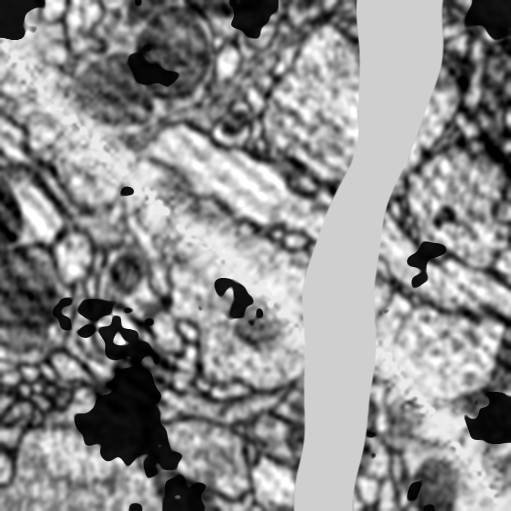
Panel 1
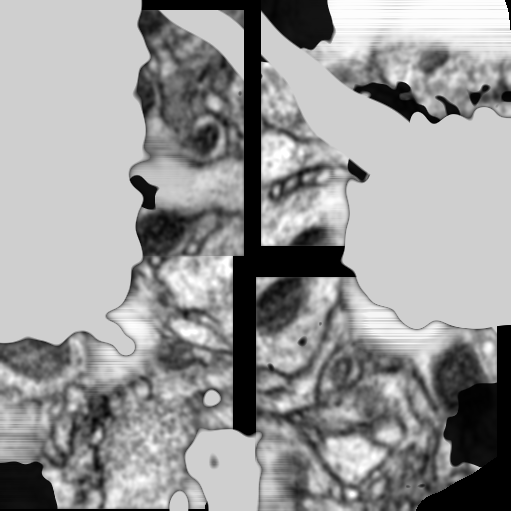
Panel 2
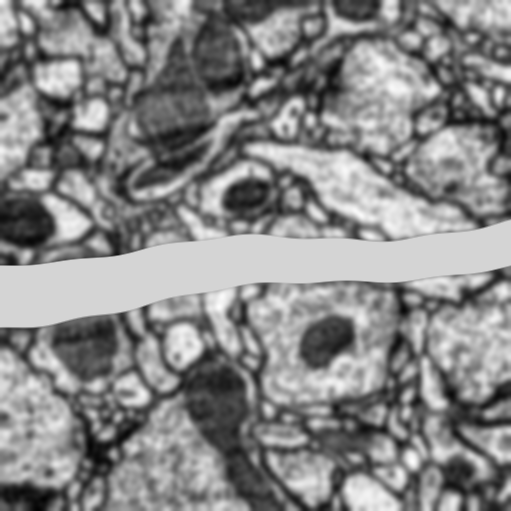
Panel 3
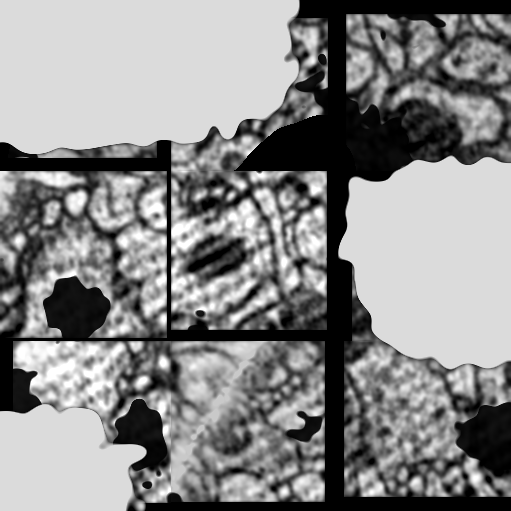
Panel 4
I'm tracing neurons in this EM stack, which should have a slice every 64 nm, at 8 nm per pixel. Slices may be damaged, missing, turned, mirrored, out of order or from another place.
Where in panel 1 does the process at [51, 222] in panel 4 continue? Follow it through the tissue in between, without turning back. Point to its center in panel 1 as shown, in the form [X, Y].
[62, 402]

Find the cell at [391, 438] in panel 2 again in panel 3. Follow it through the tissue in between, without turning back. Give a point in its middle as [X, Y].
[396, 478]

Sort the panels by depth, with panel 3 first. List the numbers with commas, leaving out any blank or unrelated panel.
3, 1, 2, 4

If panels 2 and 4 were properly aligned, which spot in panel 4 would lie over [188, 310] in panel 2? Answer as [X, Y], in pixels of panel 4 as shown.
[302, 457]

